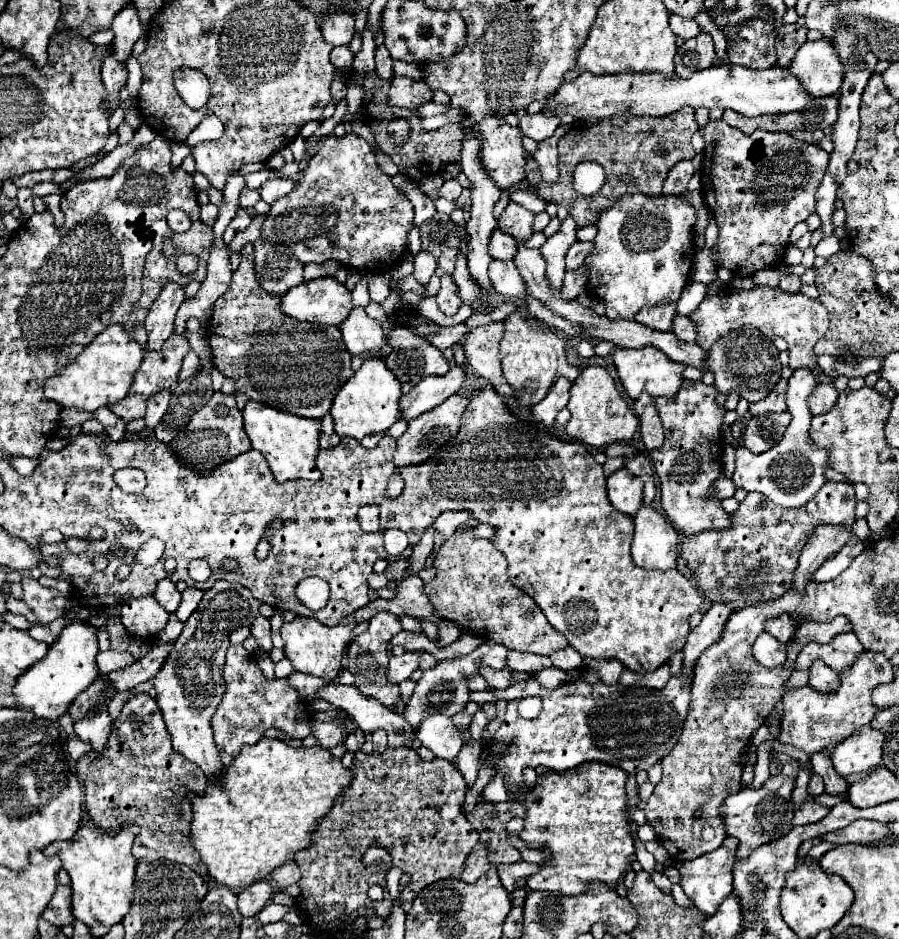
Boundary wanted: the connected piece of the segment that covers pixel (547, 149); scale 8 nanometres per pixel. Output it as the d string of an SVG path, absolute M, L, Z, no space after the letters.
M560 125L556 129L554 137L551 136L549 140L539 142L539 150L533 154L533 158L539 164L541 182L545 182L545 184L557 182L557 178L559 178L557 144L561 138L559 136L564 136L571 128L571 125Z

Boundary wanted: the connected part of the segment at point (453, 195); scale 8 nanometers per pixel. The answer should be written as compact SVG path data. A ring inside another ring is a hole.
M447 180L439 188L439 196L447 198L447 200L457 200L461 196L461 190L463 190L463 186L457 180Z

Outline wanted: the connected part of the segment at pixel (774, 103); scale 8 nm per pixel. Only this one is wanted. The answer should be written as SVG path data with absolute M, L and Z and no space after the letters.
M715 64L711 68L695 72L691 78L663 78L659 74L607 74L607 76L595 76L591 72L583 72L577 76L573 82L563 82L561 88L547 100L545 108L541 110L543 116L573 116L573 118L609 118L613 114L623 114L631 112L635 116L665 116L671 114L683 106L693 106L693 108L721 108L721 110L735 110L747 118L763 116L763 114L787 114L801 110L809 102L813 102L811 94L803 92L803 86L799 84L797 76L791 76L789 68L779 68L771 66L765 70L751 70L743 68L737 64Z

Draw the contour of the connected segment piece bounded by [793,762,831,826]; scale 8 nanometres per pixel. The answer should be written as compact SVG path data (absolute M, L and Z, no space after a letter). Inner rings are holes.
M803 762L799 766L801 766L801 770L799 770L799 776L795 780L795 788L793 788L793 804L795 804L793 824L795 826L813 824L817 820L823 820L831 810L827 806L821 806L821 804L813 802L813 798L807 792L807 784L809 784L809 778L811 778L813 770L811 770L809 764L803 764Z

